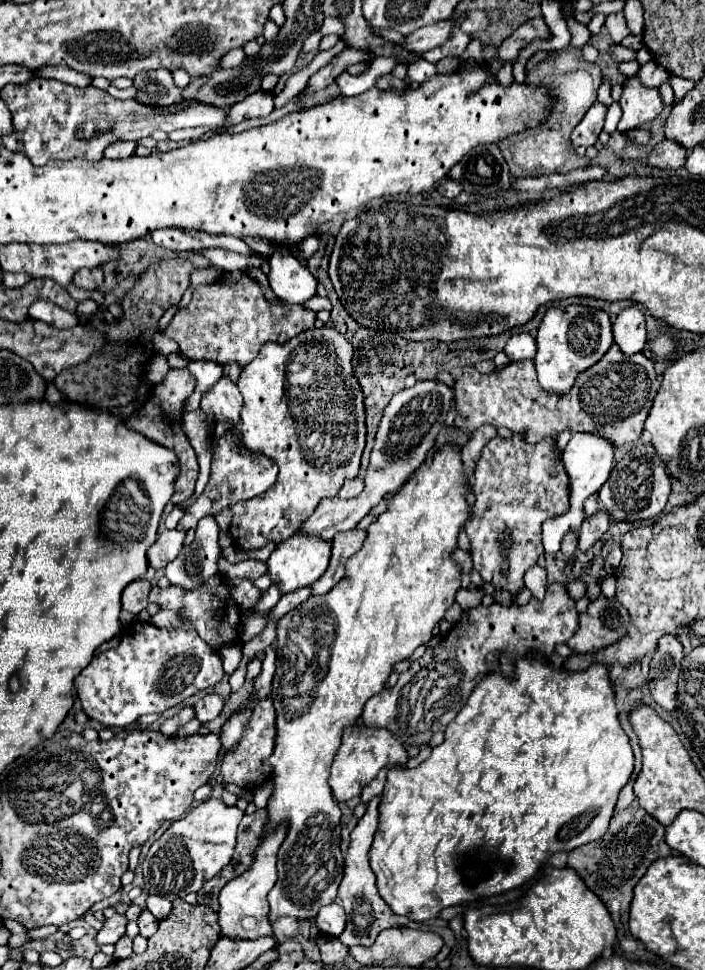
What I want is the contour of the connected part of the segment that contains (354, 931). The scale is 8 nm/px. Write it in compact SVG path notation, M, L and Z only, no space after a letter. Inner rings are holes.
M373 797L367 803L365 815L359 819L357 827L351 831L349 851L345 855L343 879L341 879L341 885L337 889L337 897L335 897L335 903L339 903L345 909L345 913L347 913L345 931L339 935L341 943L347 945L347 947L353 947L353 945L369 947L369 945L373 945L373 941L377 939L377 935L383 929L403 927L403 925L409 923L409 919L401 919L399 915L393 915L393 911L389 911L389 907L385 907L385 901L377 893L377 885L375 885L375 879L373 879L373 869L369 865L369 849L371 849L373 835L377 831L377 823L379 823L379 811L377 811L379 801L381 801L379 797Z

